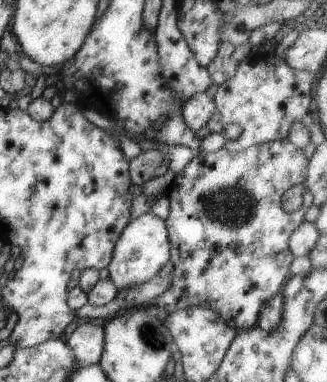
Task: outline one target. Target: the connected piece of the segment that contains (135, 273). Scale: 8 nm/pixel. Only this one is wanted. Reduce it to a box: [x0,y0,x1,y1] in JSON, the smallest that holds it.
[106,211,171,291]

